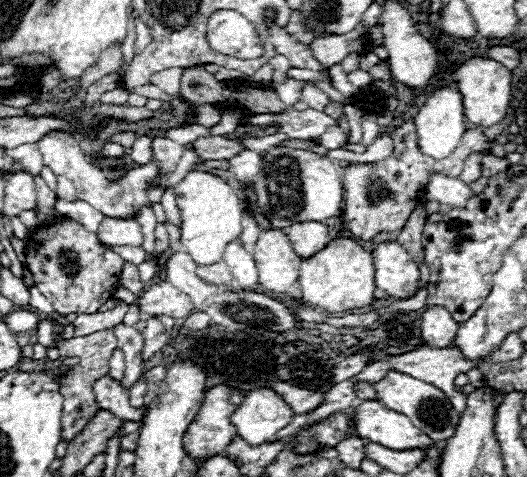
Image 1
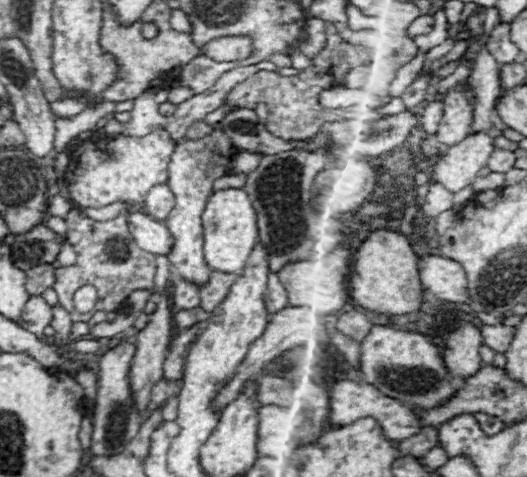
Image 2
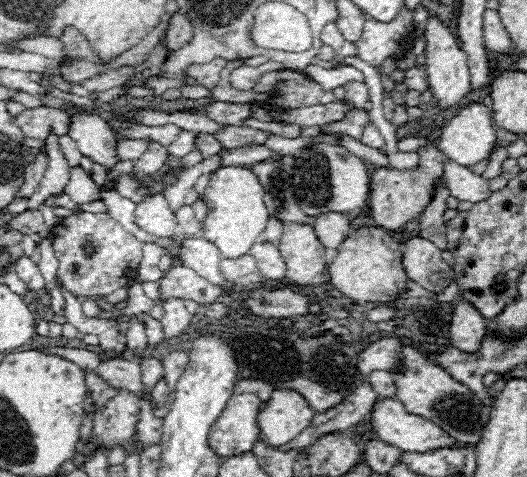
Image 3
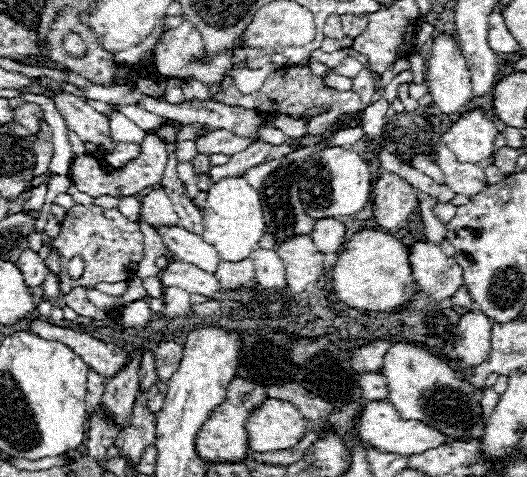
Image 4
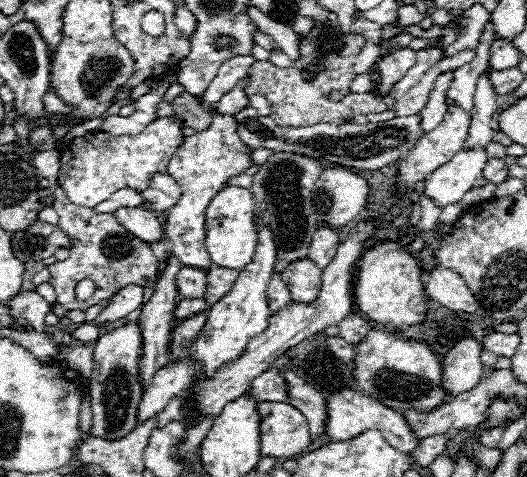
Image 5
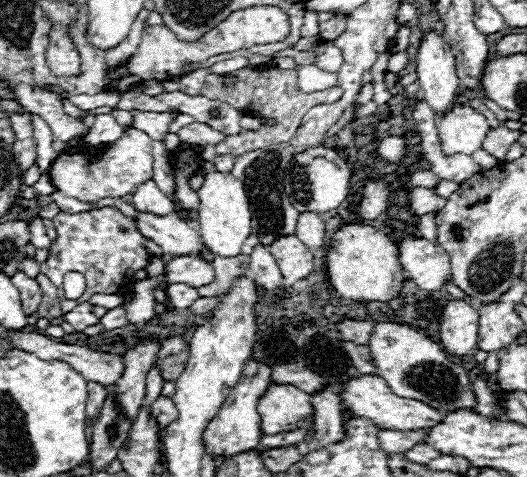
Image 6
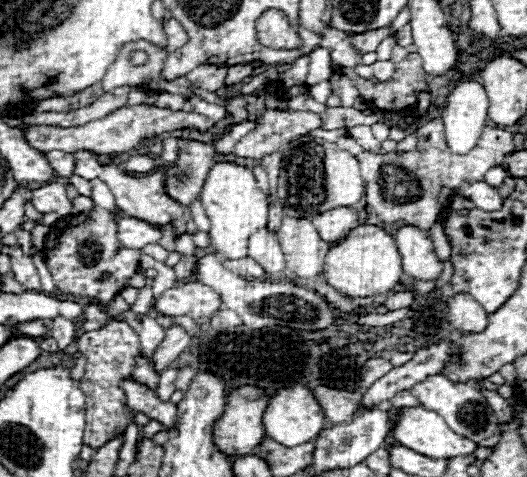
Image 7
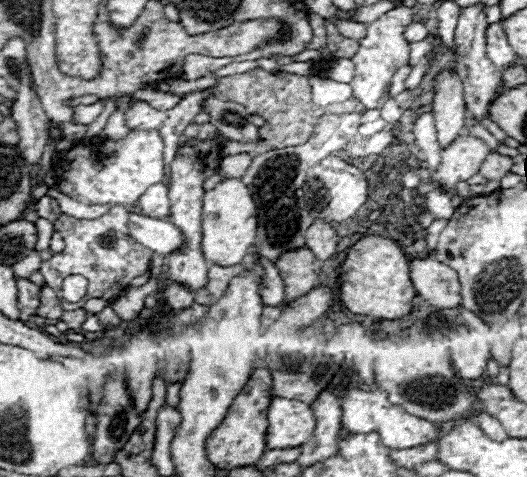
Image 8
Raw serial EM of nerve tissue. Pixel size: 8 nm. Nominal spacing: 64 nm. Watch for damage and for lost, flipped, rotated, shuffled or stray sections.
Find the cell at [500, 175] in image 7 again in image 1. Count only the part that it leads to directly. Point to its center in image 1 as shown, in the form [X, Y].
[471, 172]

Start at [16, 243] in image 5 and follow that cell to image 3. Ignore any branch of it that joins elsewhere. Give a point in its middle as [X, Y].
[0, 265]

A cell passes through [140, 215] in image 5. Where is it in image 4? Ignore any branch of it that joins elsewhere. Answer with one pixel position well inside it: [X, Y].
[191, 248]

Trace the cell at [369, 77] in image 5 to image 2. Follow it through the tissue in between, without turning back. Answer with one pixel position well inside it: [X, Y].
[331, 99]

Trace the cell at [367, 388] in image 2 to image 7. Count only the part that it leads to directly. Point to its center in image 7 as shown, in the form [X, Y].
[419, 430]

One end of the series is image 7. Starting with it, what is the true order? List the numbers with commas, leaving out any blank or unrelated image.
7, 1, 3, 4, 6, 8, 2, 5

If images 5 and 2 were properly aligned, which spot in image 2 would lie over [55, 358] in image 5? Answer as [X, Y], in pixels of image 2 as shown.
[57, 370]

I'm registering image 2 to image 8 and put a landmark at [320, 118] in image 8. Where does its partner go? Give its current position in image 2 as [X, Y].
[326, 122]

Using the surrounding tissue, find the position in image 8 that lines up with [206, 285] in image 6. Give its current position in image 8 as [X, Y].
[200, 293]

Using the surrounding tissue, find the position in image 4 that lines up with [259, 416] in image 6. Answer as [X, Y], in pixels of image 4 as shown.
[248, 433]

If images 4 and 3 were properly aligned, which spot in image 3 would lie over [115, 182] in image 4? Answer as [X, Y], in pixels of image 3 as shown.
[111, 186]

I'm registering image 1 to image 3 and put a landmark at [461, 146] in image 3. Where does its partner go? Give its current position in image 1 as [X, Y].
[434, 145]

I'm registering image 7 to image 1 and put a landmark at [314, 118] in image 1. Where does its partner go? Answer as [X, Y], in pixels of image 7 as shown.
[343, 112]

